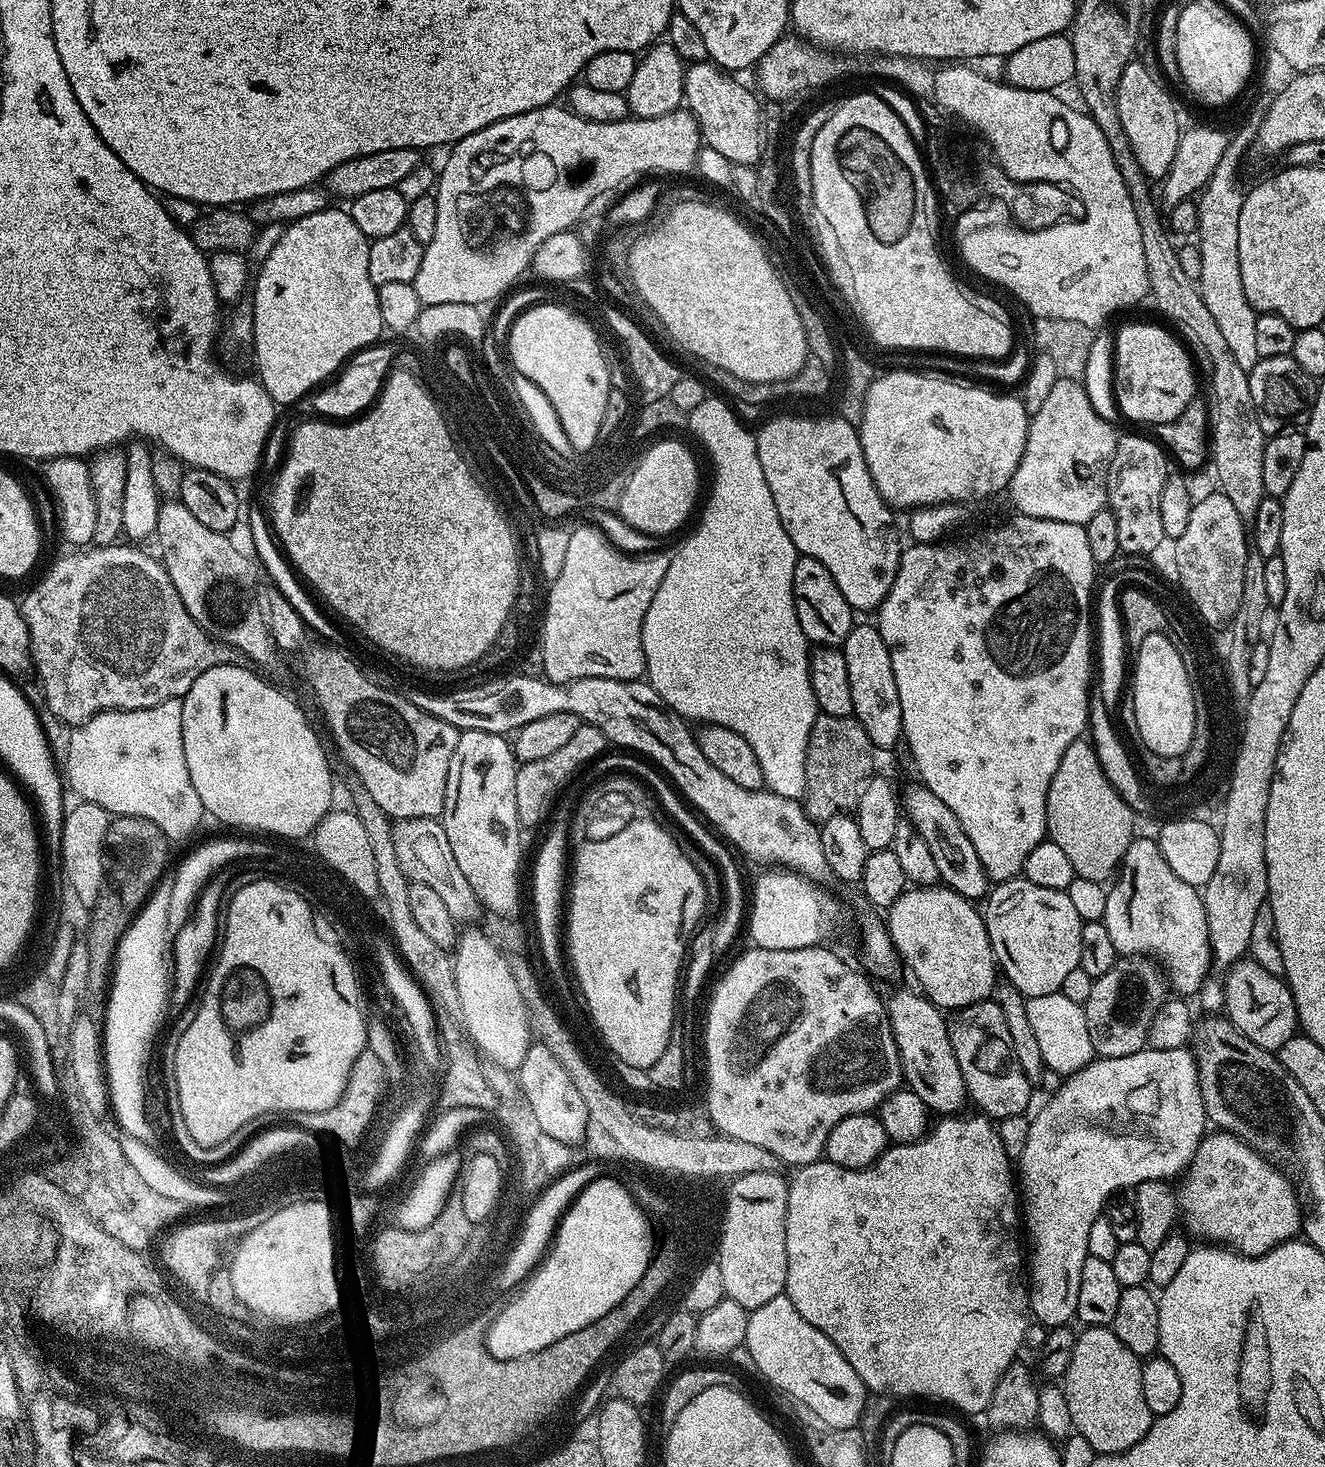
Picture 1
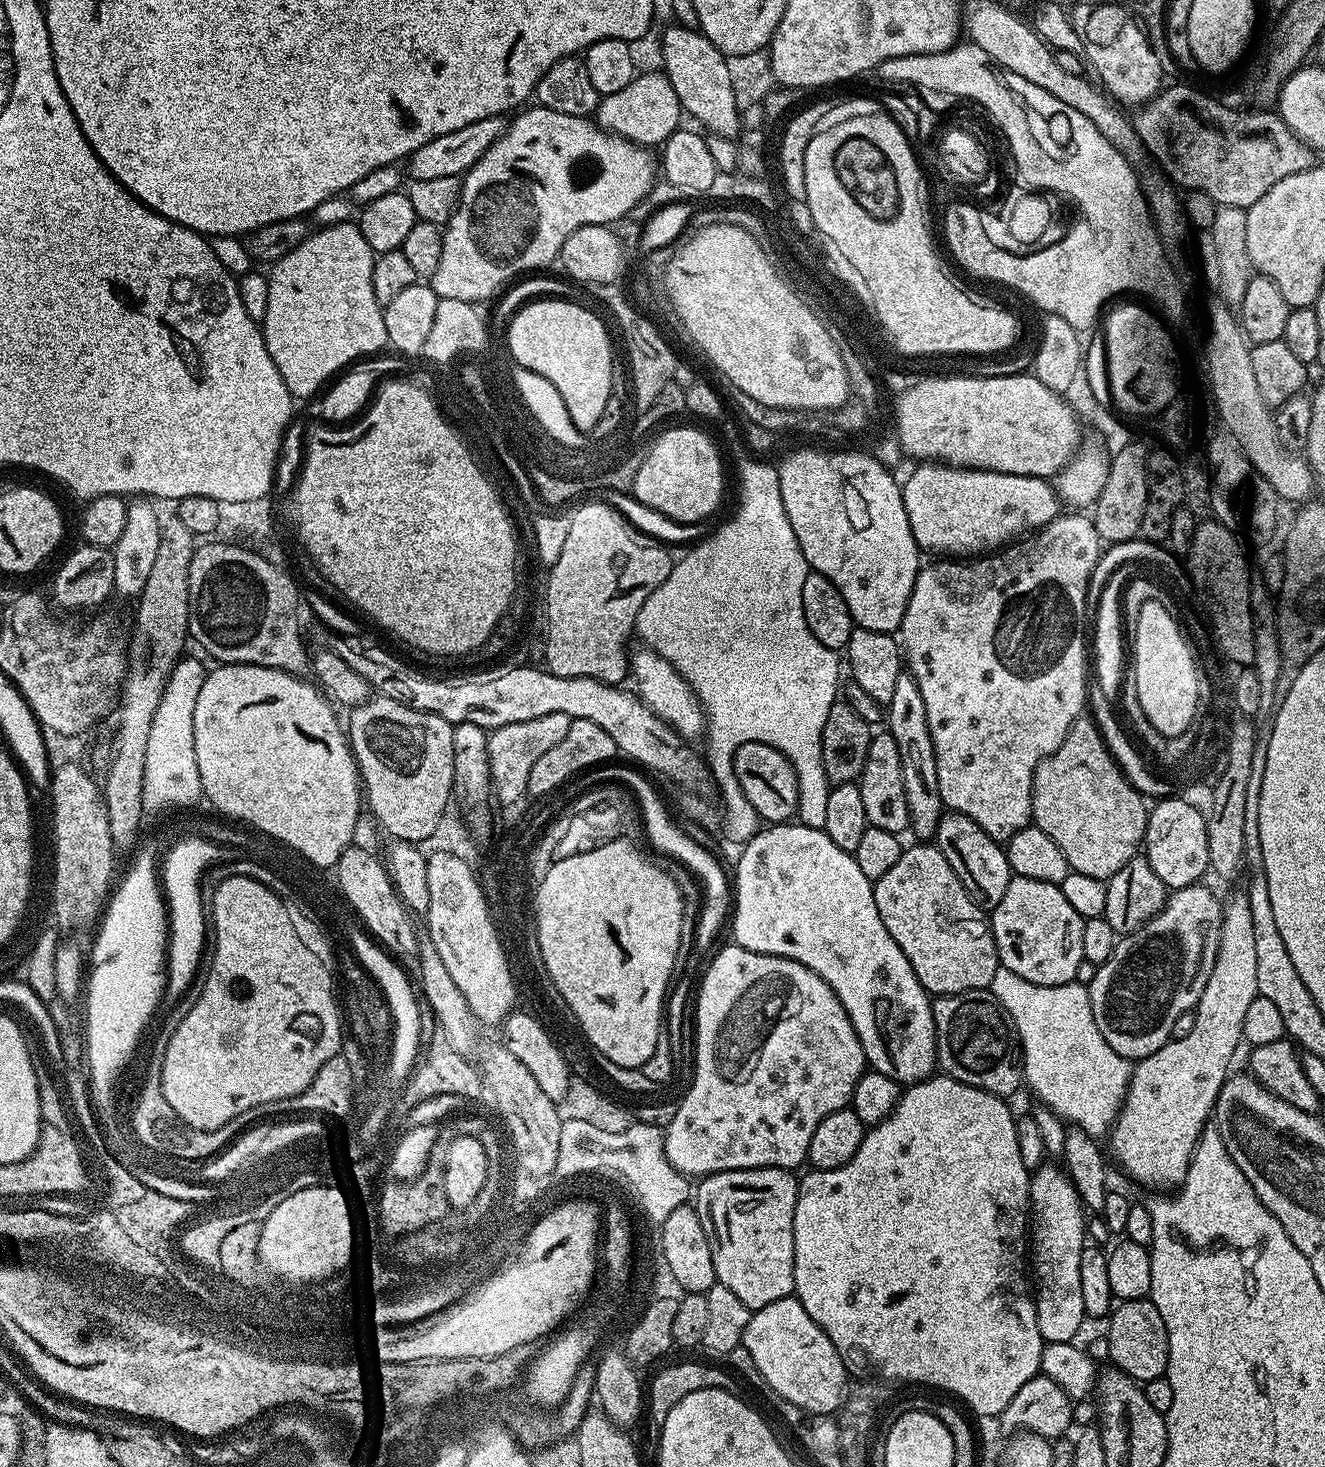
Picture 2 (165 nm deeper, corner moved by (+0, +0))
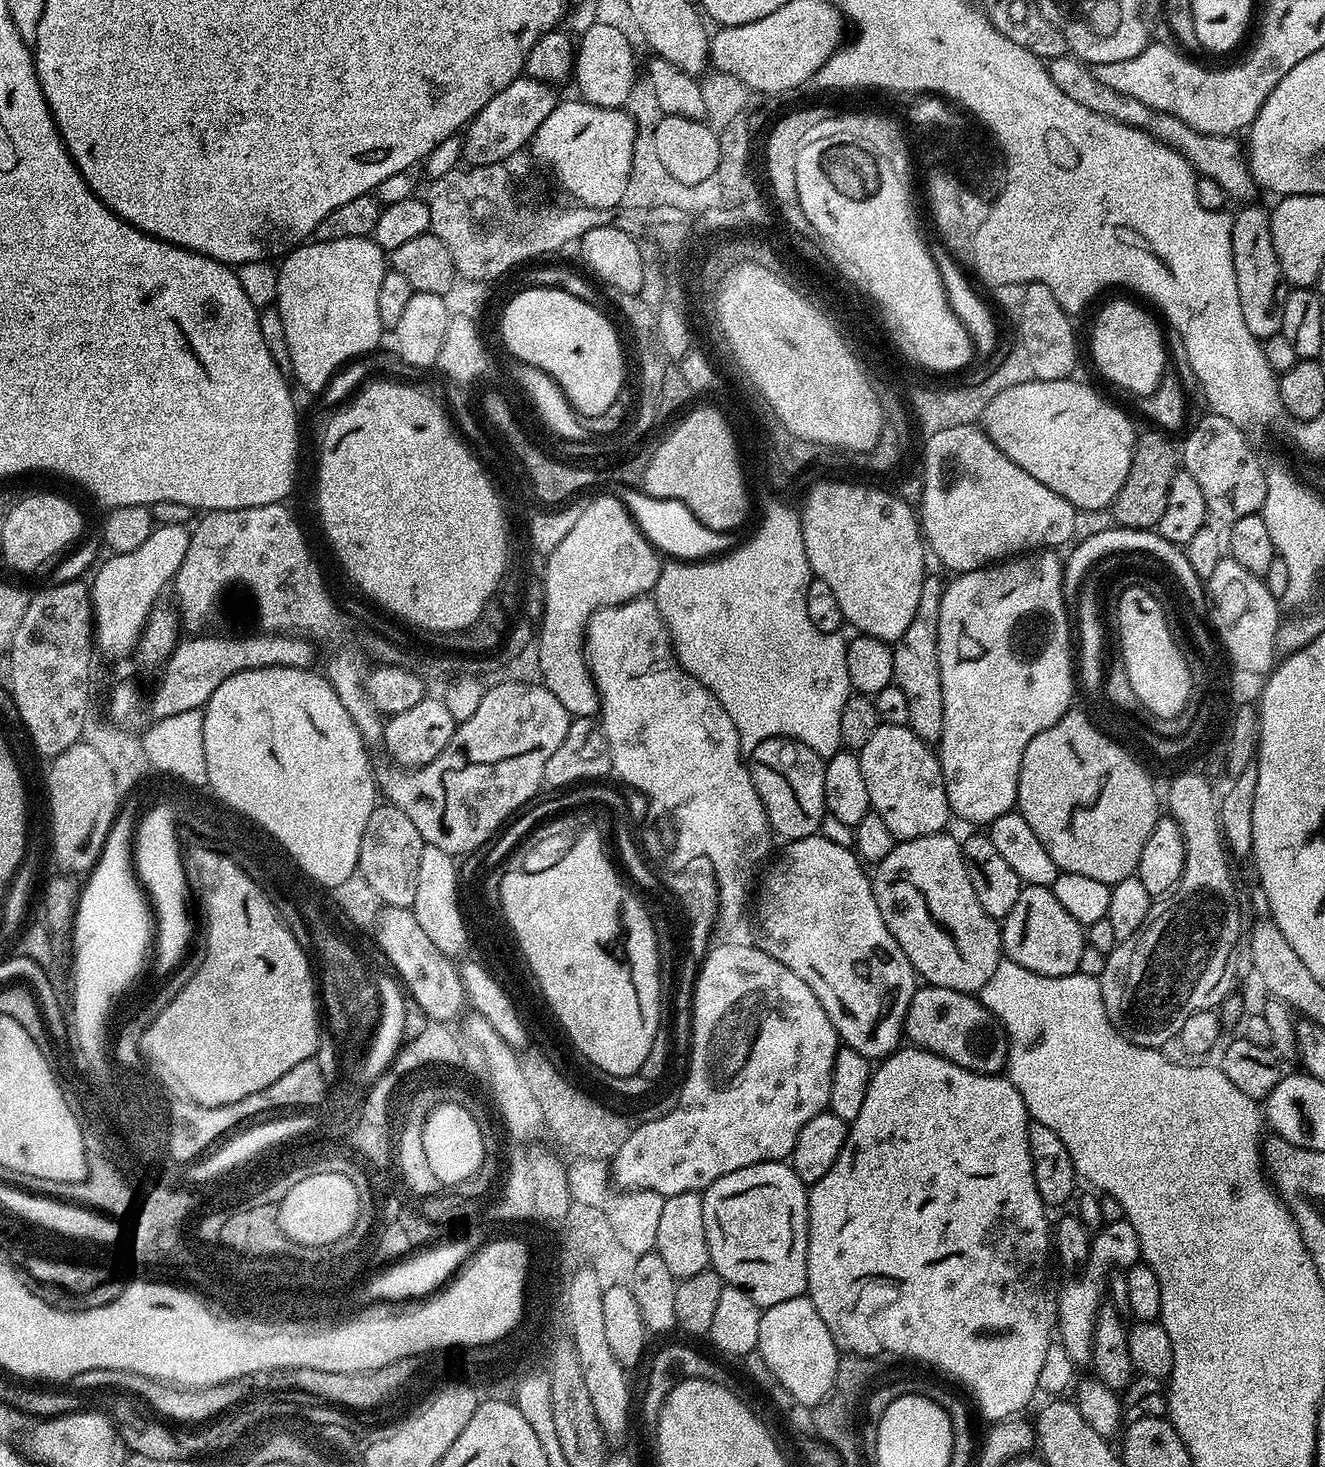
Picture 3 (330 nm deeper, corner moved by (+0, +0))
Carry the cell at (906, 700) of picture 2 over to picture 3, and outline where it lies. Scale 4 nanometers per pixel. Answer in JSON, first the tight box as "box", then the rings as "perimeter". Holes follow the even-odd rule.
{"box":[892,574,944,742],"perimeter":[[[932,574],[925,575],[922,582],[922,594],[918,598],[918,610],[914,610],[914,622],[910,622],[910,626],[906,626],[906,634],[902,634],[902,638],[895,641],[892,649],[894,658],[892,678],[902,690],[902,694],[906,694],[910,705],[910,718],[907,725],[914,730],[914,734],[918,734],[918,738],[929,742],[939,741],[942,734],[942,674],[938,670],[938,610],[942,602],[944,586],[943,579],[939,580]]]}

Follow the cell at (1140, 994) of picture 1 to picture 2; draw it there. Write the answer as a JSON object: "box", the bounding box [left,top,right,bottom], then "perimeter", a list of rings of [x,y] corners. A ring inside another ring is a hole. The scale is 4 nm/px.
{"box":[1087,882,1224,1062],"perimeter":[[[1201,882],[1191,884],[1185,888],[1177,888],[1164,901],[1164,909],[1158,915],[1145,922],[1141,928],[1135,932],[1130,932],[1121,935],[1116,941],[1116,949],[1114,954],[1110,954],[1110,958],[1105,964],[1099,965],[1094,974],[1094,982],[1087,985],[1088,993],[1090,994],[1090,1002],[1094,1010],[1094,1022],[1098,1022],[1098,1030],[1102,1034],[1102,1038],[1106,1038],[1106,1042],[1110,1042],[1110,1047],[1118,1054],[1122,1054],[1122,1058],[1126,1058],[1129,1062],[1137,1060],[1145,1060],[1150,1054],[1167,1044],[1173,1039],[1172,1031],[1174,1030],[1174,1022],[1178,1022],[1178,1018],[1182,1018],[1182,1014],[1193,1011],[1196,1003],[1202,998],[1202,990],[1206,990],[1206,982],[1210,978],[1210,974],[1214,970],[1214,962],[1218,954],[1218,946],[1220,945],[1220,926],[1224,917],[1222,900],[1219,900],[1210,889],[1207,888],[1207,883]]]}

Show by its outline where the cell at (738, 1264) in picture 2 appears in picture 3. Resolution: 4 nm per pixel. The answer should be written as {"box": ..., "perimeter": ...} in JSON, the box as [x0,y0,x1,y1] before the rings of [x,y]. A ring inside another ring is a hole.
{"box":[702,1160,809,1310],"perimeter":[[[767,1160],[764,1164],[746,1166],[742,1170],[734,1170],[734,1174],[726,1174],[702,1192],[702,1226],[706,1226],[706,1246],[711,1267],[725,1284],[733,1284],[742,1289],[750,1298],[754,1298],[761,1310],[770,1306],[778,1306],[778,1302],[790,1302],[790,1298],[798,1298],[808,1291],[808,1193],[809,1189],[798,1178],[791,1163]]]}

